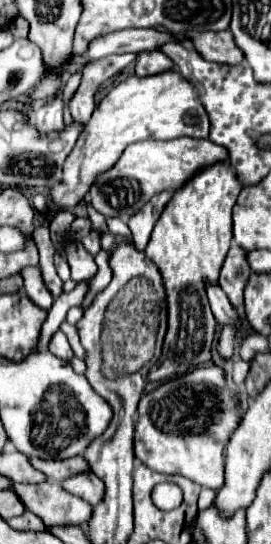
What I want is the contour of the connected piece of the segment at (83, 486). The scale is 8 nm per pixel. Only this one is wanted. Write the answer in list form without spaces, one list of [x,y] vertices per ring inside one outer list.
[[[75,474],[63,482],[63,488],[75,496],[81,496],[93,506],[97,506],[105,494],[105,484],[95,474]]]

